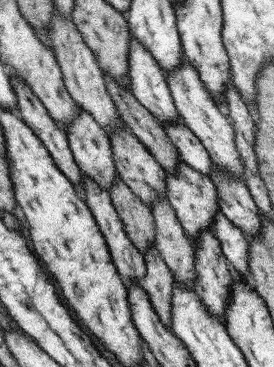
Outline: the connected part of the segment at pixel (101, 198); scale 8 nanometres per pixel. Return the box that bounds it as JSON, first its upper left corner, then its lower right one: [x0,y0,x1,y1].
[82,174,147,288]

